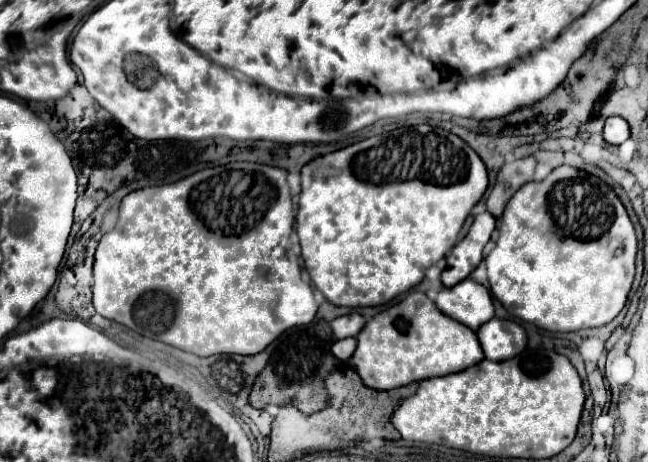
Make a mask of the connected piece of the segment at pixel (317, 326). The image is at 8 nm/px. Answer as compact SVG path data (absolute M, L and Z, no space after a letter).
M323 321L291 327L289 331L281 333L279 339L275 341L275 349L269 357L265 371L261 371L257 383L253 385L249 403L253 407L265 407L267 403L273 405L289 403L307 415L327 407L327 391L323 387L323 379L339 365L339 361L329 351L331 343L333 343L333 333L327 329Z

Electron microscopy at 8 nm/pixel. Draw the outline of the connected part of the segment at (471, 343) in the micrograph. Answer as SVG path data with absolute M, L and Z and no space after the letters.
M415 291L367 321L357 335L357 349L349 365L355 367L367 387L395 389L419 379L463 371L483 357L477 335L469 327L449 319L425 293Z

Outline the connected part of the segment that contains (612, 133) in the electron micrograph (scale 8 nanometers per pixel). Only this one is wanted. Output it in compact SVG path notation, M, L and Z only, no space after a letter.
M609 117L605 121L605 141L609 145L621 145L625 139L629 139L629 125L621 117Z

